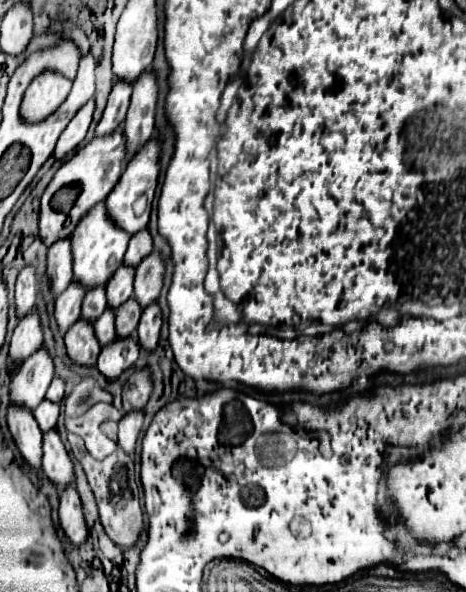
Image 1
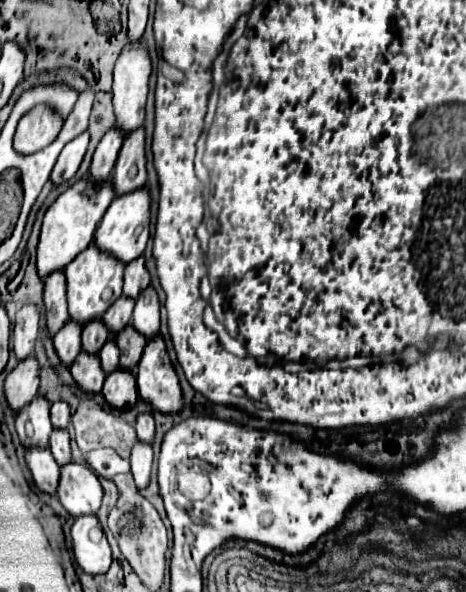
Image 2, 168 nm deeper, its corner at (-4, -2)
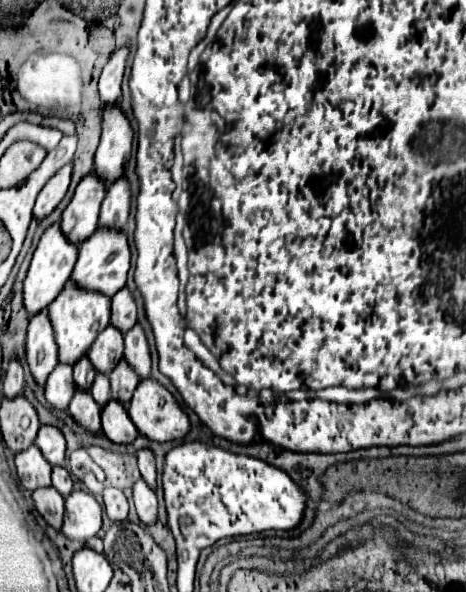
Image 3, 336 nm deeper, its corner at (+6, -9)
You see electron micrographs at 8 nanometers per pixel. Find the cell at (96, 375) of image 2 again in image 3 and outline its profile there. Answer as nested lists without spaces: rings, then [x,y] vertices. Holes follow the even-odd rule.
[[[75,390],[75,396],[69,404],[69,414],[79,426],[89,430],[93,436],[101,434],[101,412],[97,402],[89,396],[89,392]]]

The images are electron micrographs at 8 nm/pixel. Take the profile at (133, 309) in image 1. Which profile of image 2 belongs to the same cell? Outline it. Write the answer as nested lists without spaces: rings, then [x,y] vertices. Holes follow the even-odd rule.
[[[127,325],[123,331],[115,333],[115,343],[121,349],[121,367],[135,369],[147,341],[143,341],[143,337],[139,337],[139,333],[135,333],[135,329],[131,329],[131,325]]]

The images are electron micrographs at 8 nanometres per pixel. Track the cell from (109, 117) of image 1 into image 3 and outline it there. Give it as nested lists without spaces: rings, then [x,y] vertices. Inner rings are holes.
[[[95,174],[85,176],[79,182],[75,196],[65,208],[61,220],[61,230],[71,244],[75,246],[83,244],[97,230],[97,216],[103,196],[105,196],[105,186]]]

